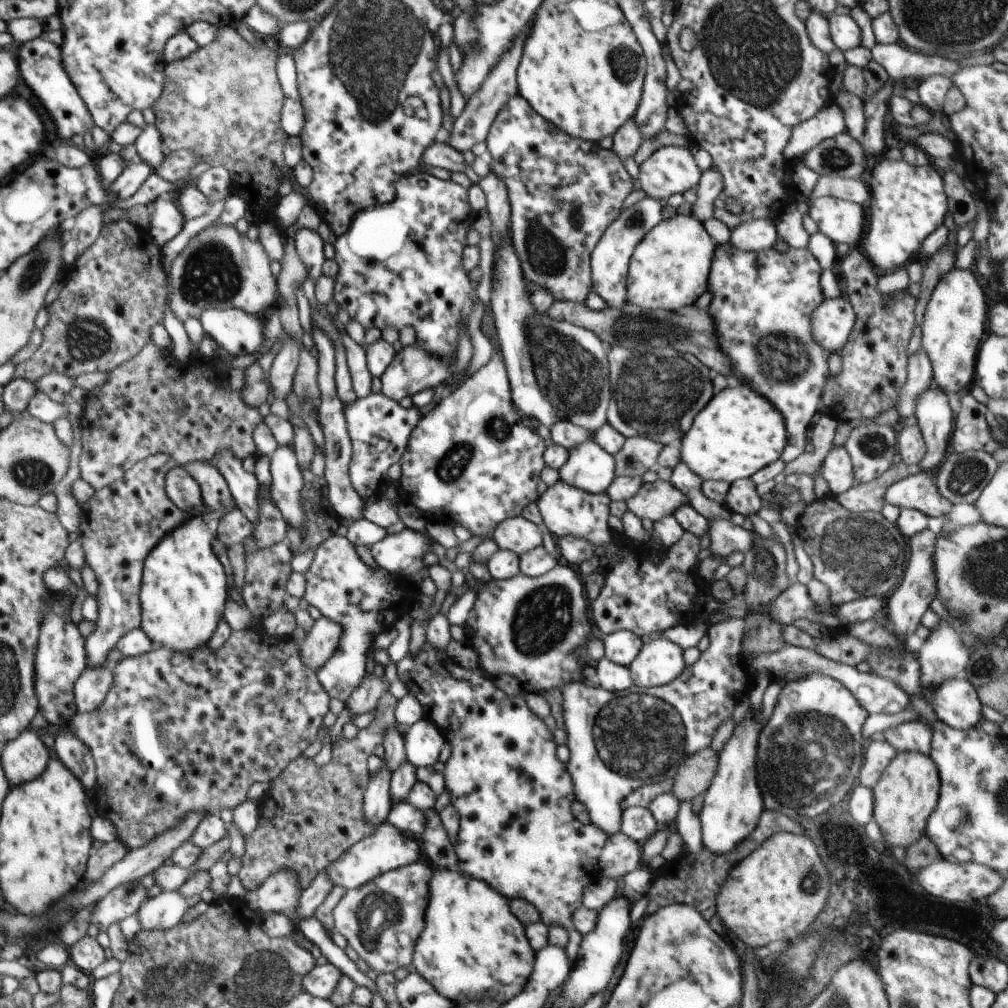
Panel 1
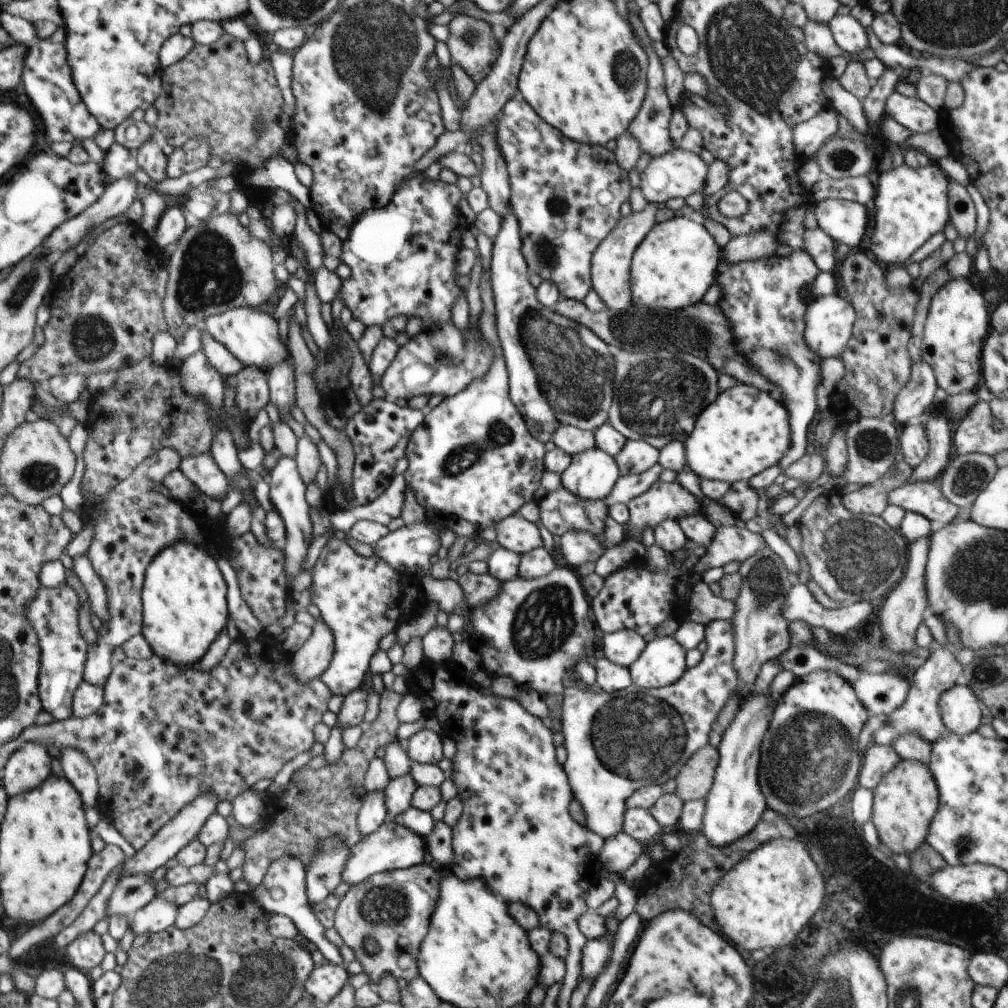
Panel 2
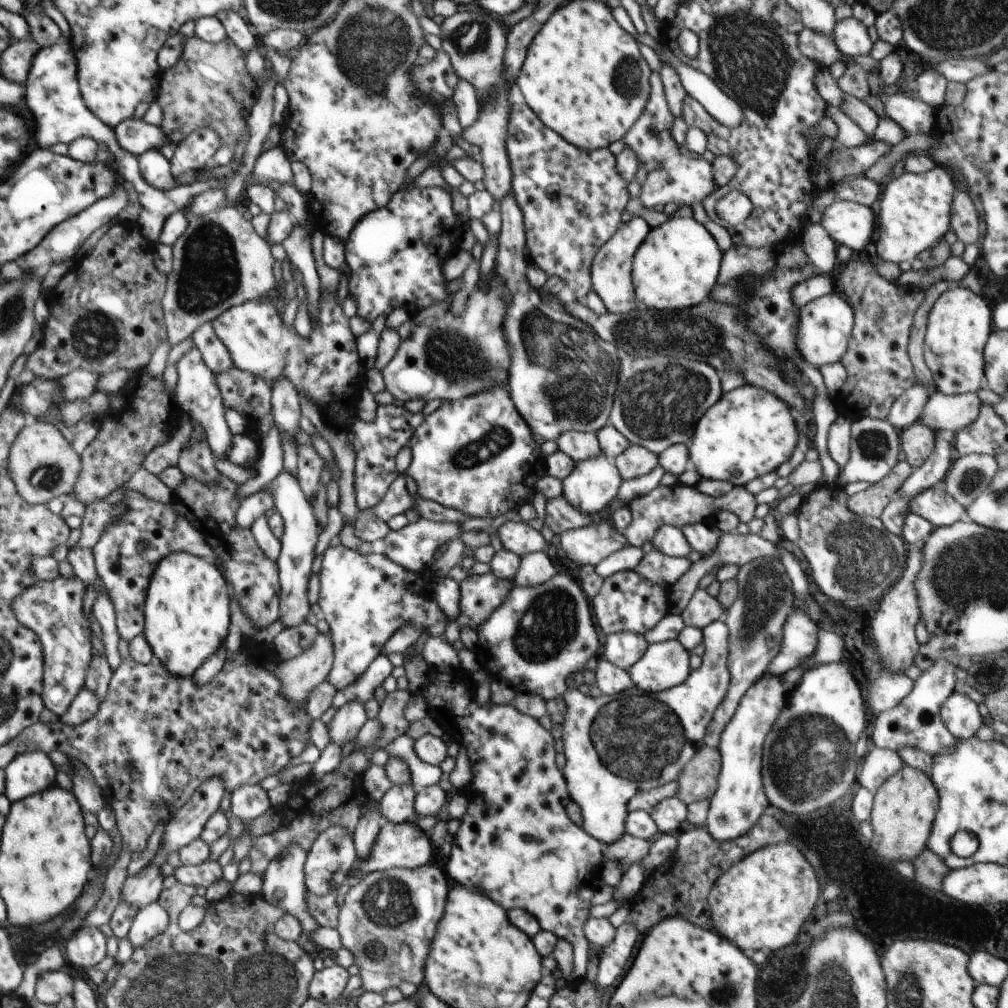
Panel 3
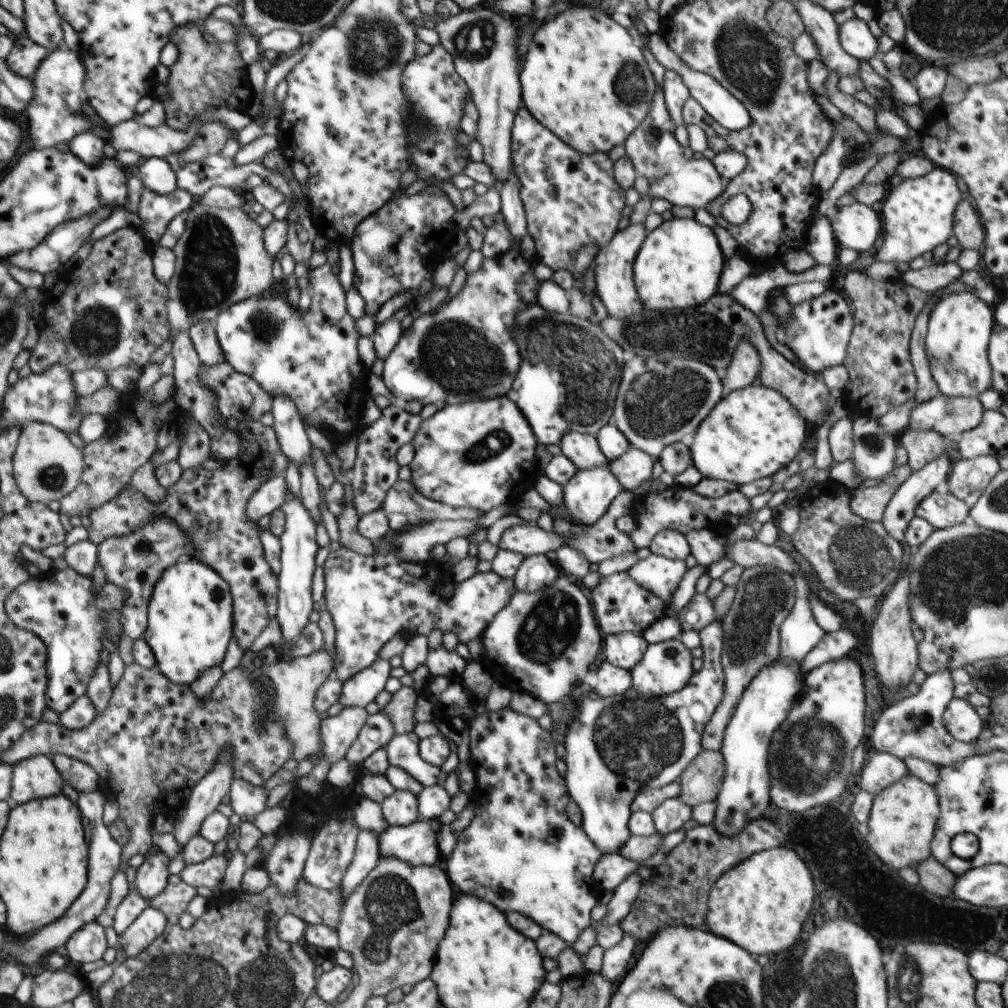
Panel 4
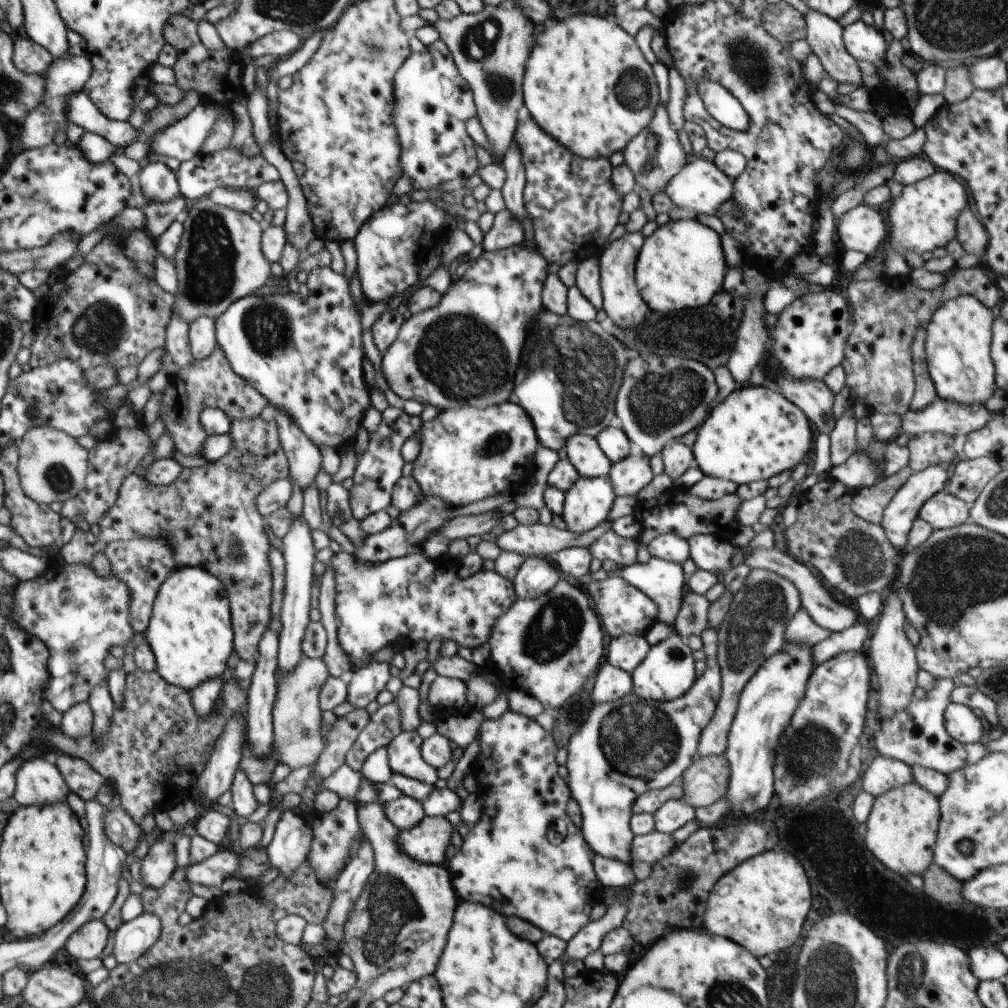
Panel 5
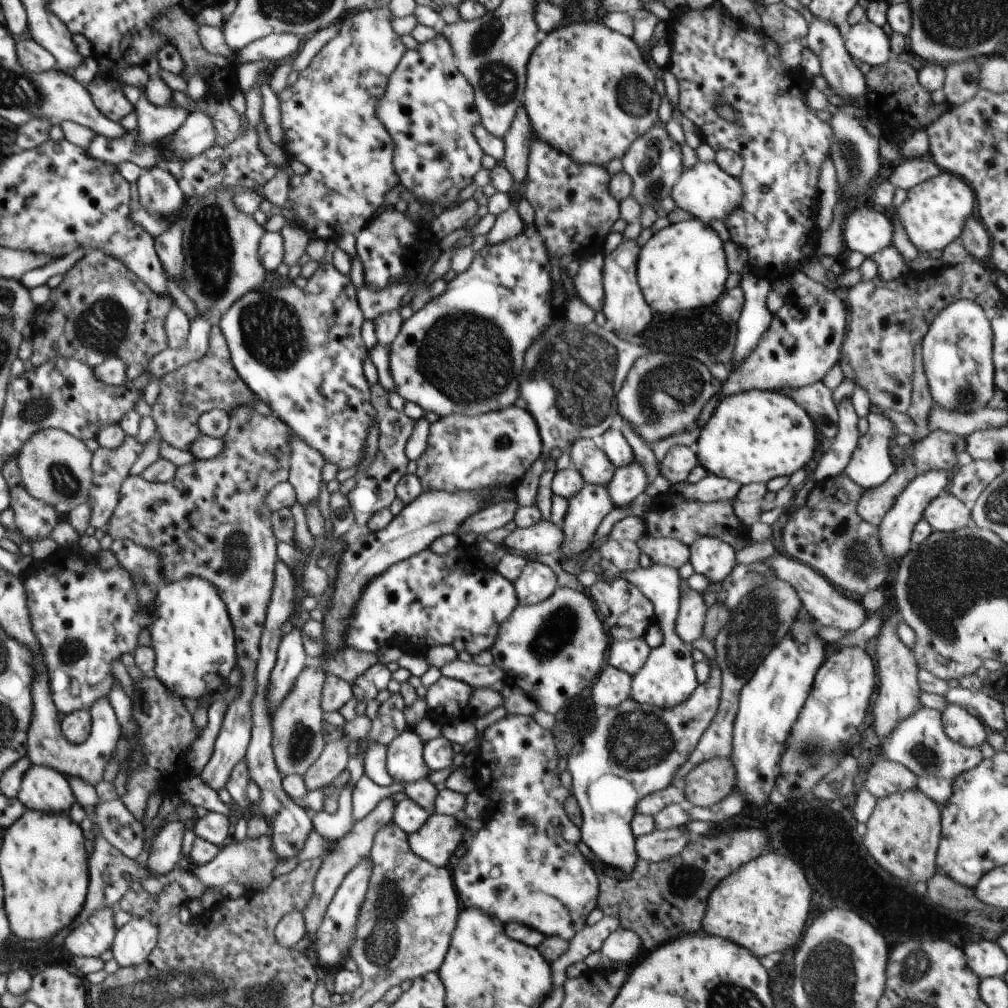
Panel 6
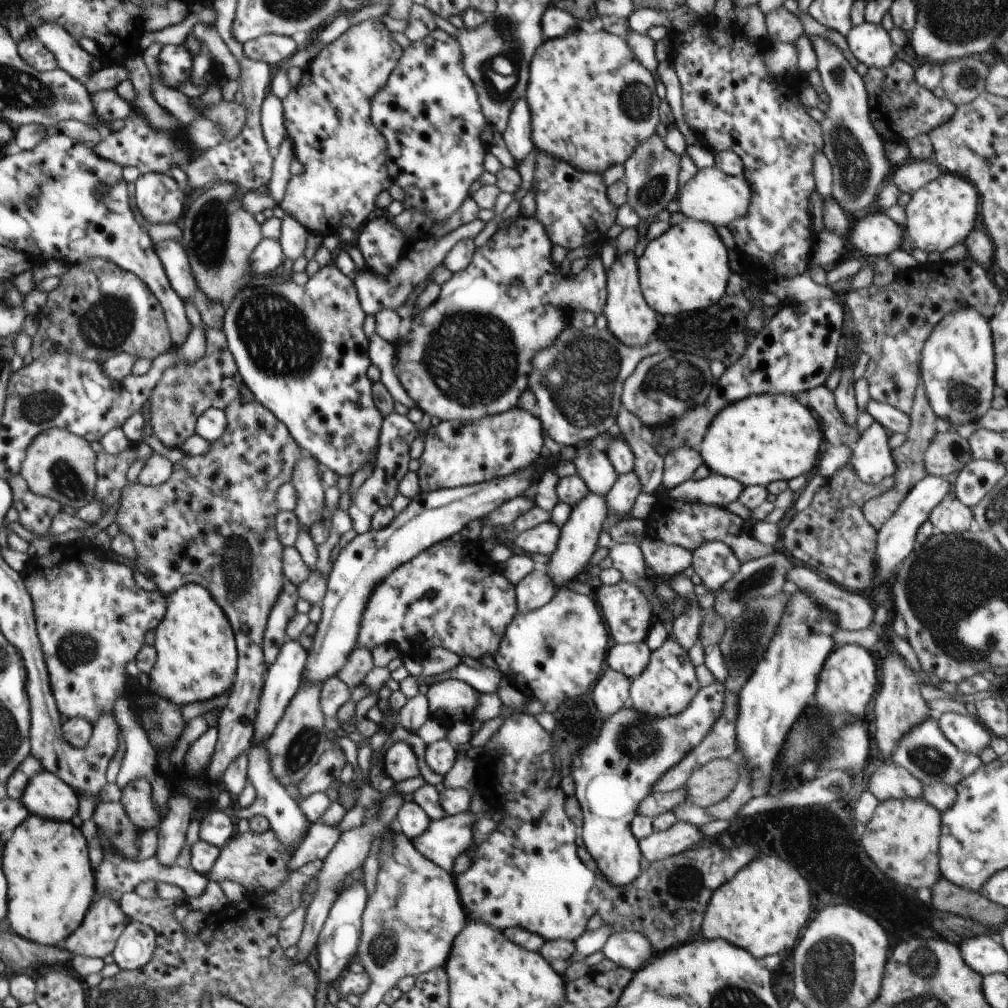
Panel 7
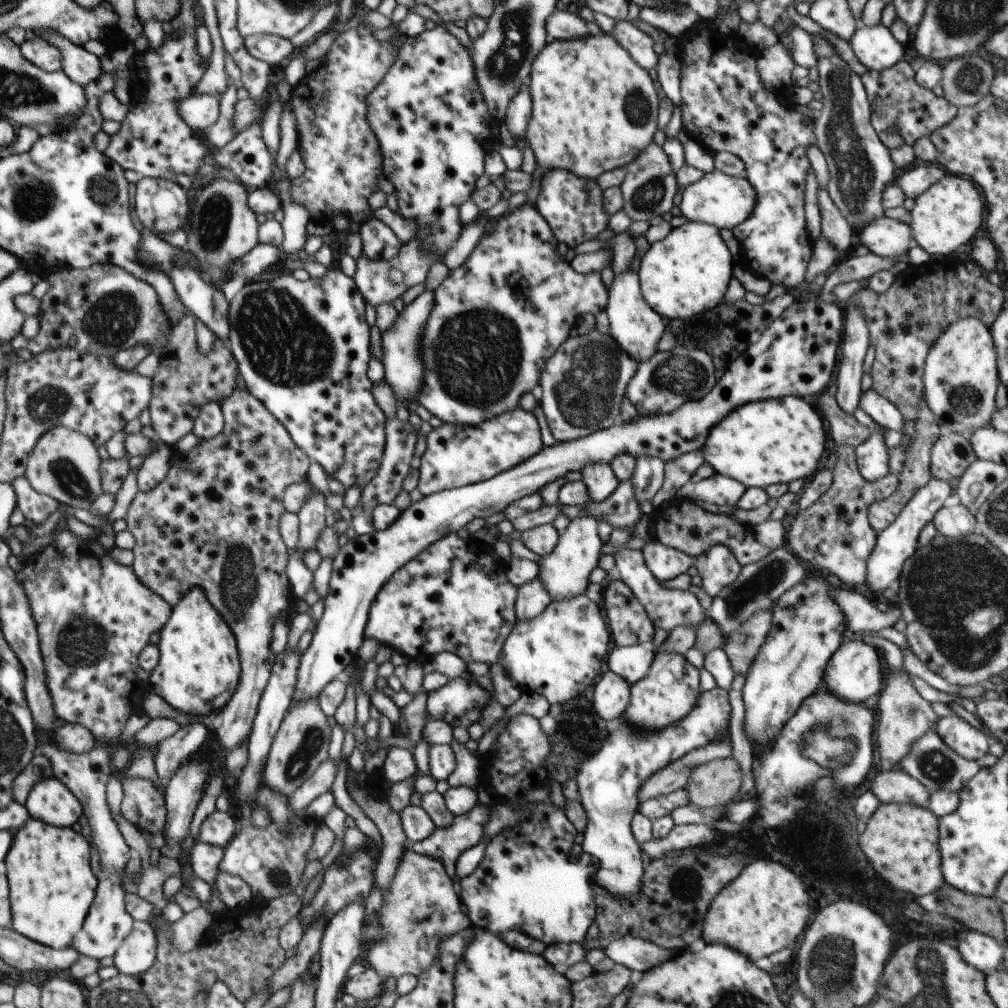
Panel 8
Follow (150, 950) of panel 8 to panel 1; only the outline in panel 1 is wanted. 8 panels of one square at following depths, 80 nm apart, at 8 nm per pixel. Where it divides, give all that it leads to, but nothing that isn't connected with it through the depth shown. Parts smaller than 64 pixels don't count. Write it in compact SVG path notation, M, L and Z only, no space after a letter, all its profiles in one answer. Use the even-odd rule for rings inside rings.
M162 891L146 899L137 910L140 926L147 931L163 931L181 923L187 910L200 901L200 895L180 894L178 891Z

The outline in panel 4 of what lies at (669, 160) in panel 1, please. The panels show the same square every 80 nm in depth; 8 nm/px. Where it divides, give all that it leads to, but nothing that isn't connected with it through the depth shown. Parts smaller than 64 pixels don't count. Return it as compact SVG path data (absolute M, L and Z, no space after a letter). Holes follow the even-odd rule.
M695 156L692 162L683 170L674 171L662 178L650 179L649 184L651 187L648 196L642 197L635 204L631 214L628 215L632 225L644 224L643 220L652 212L650 203L654 197L665 198L673 205L686 206L686 208L693 208L695 211L698 208L706 209L712 201L715 201L726 190L728 182L720 176L720 173L713 165L713 161L704 156Z

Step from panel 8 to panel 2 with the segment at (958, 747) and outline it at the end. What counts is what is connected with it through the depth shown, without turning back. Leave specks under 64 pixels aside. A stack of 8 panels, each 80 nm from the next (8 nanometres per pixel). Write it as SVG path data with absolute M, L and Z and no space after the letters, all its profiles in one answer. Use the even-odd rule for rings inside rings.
M962 681L942 694L939 707L947 729L960 736L977 731L978 726L986 721L978 696Z

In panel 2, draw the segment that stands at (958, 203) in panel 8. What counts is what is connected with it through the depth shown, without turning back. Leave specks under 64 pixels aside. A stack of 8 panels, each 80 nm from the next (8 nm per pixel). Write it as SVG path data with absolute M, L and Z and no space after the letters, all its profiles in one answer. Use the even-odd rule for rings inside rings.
M904 164L891 168L890 172L880 169L874 175L877 195L875 196L876 216L871 251L878 262L889 267L906 265L912 254L929 238L943 230L949 222L948 183L950 178L937 164L913 169Z

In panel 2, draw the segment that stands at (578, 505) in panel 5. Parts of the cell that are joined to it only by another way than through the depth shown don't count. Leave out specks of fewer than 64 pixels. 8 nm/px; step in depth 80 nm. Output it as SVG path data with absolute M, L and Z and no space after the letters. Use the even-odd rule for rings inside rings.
M596 446L592 450L571 456L570 466L561 474L561 486L582 500L599 501L604 500L612 492L620 477L615 458Z

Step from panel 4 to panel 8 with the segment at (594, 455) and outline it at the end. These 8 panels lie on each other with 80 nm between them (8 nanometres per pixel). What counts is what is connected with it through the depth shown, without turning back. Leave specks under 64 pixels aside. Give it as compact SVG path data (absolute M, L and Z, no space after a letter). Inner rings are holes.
M590 462L580 472L591 501L595 503L607 500L619 486L612 468L606 462Z

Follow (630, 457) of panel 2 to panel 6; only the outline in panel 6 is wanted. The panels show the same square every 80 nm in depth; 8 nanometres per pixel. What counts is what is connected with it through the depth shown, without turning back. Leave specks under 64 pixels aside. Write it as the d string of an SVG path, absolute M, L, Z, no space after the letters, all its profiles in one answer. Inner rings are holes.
M633 461L628 466L615 469L607 491L614 506L624 508L639 494L644 493L648 484L649 480L643 467Z

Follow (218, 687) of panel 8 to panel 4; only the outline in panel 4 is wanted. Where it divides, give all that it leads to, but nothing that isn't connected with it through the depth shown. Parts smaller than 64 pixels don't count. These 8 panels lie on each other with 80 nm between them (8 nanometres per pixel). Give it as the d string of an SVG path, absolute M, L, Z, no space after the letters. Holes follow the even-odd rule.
M184 558L168 567L151 596L147 610L146 642L154 653L157 665L173 683L190 686L205 670L222 664L233 633L233 596L226 582L212 567L196 558Z

